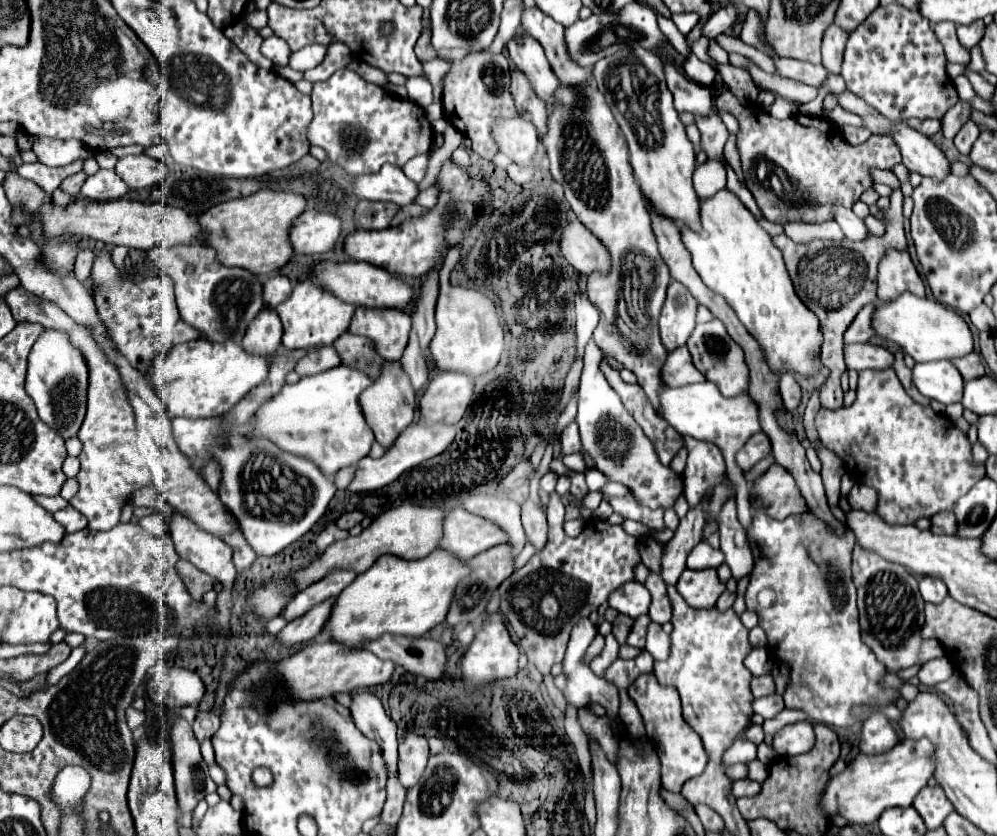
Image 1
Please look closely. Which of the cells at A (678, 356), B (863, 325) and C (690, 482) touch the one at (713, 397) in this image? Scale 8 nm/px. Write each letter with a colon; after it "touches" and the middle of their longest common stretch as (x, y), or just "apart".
A: touches (686, 385)
B: apart
C: touches (714, 444)

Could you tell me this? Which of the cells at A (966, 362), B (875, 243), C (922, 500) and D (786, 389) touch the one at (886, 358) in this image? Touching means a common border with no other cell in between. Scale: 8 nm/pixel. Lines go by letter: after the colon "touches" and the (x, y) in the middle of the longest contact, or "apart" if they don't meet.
A: apart
B: touches (843, 356)
C: touches (876, 369)
D: apart

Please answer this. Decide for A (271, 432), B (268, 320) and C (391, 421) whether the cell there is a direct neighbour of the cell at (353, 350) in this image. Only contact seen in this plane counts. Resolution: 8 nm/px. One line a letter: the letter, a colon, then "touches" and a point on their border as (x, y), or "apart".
A: touches (358, 368)
B: apart
C: touches (380, 372)

